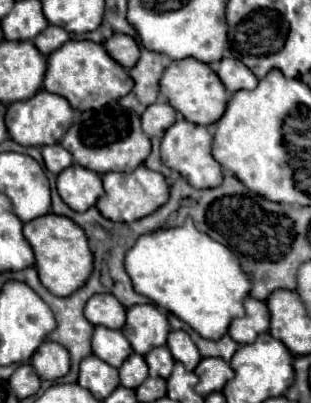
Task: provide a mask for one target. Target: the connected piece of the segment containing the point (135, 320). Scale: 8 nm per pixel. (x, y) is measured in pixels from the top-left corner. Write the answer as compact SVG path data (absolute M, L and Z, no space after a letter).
M137 304L127 310L127 322L121 332L131 342L133 350L145 356L155 346L167 344L169 322L167 316L157 306Z

